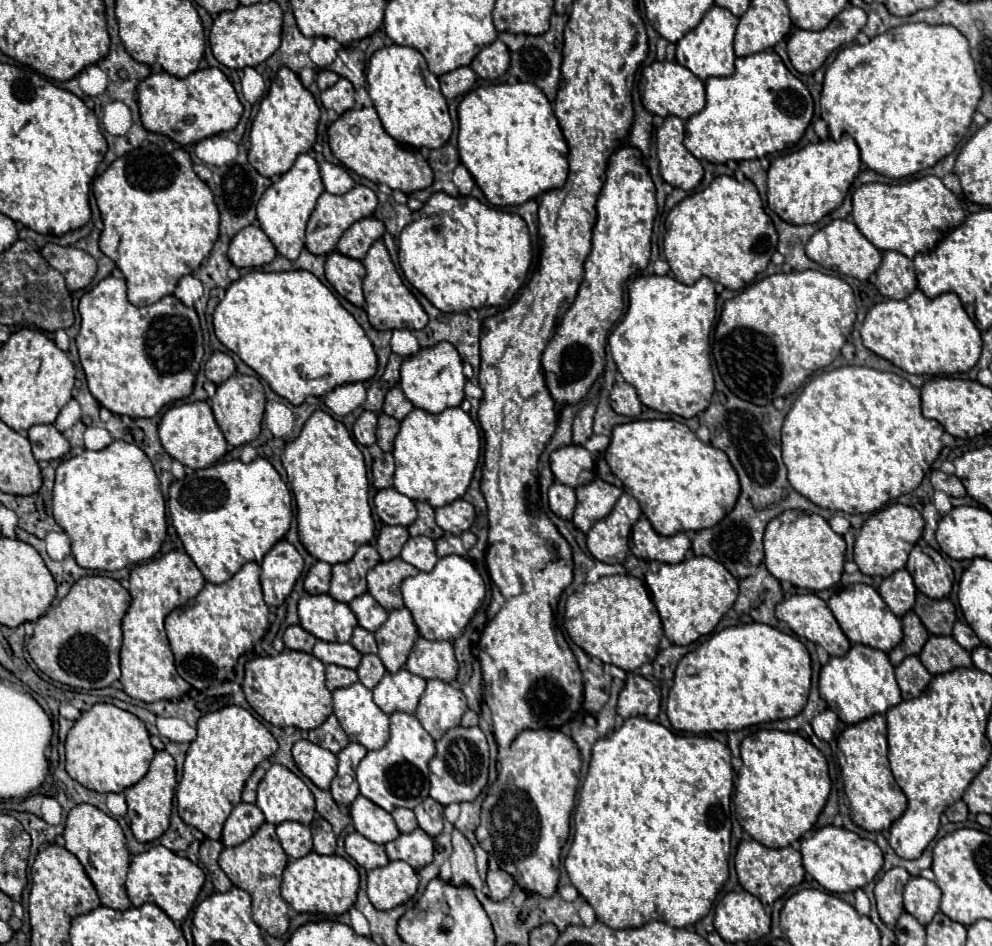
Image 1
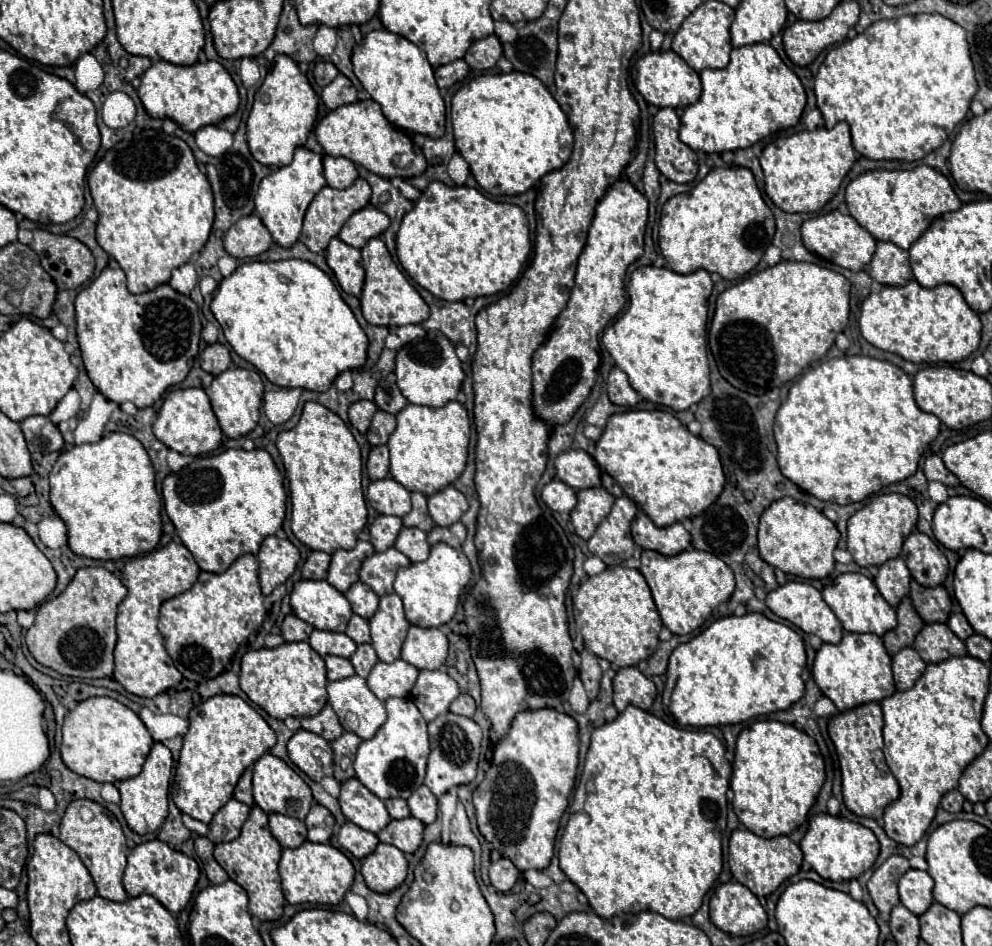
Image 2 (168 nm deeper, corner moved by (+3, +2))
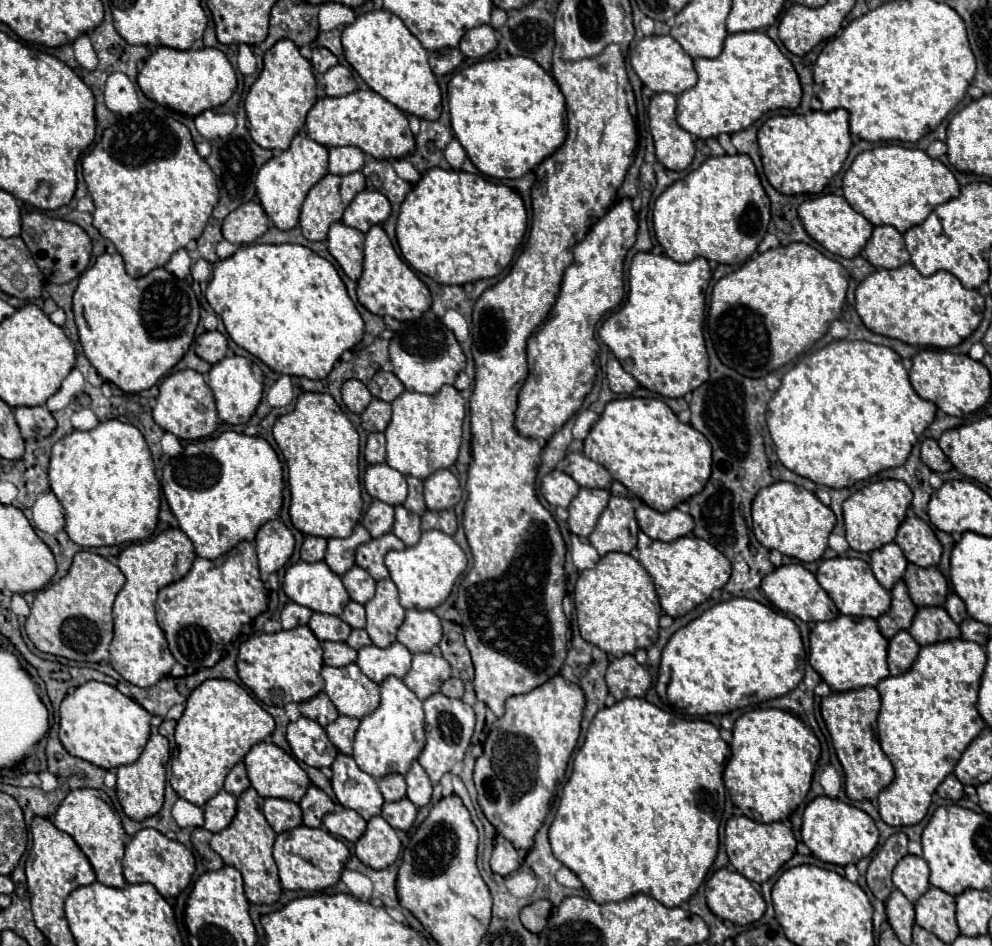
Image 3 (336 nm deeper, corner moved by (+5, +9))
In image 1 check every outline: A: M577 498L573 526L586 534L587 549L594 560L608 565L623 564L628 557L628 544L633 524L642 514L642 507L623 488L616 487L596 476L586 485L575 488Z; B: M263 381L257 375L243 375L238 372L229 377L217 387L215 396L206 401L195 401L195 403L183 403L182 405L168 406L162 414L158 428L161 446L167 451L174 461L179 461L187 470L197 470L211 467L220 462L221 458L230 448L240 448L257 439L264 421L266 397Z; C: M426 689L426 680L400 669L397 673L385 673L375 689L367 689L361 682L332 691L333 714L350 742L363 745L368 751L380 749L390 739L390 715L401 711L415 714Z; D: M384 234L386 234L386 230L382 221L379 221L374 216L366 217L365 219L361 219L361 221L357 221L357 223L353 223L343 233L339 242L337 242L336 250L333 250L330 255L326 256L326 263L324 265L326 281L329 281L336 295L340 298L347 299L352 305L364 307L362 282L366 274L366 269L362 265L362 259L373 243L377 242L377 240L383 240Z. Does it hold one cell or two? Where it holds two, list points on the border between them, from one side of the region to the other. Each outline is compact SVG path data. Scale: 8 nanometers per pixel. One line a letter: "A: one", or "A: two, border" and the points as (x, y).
A: two, border (624, 490), (611, 509), (602, 518), (597, 520), (588, 529), (586, 534)
B: two, border (209, 402), (216, 424), (229, 446)
C: two, border (372, 690), (372, 700), (389, 716)
D: two, border (336, 249), (341, 254), (361, 261)

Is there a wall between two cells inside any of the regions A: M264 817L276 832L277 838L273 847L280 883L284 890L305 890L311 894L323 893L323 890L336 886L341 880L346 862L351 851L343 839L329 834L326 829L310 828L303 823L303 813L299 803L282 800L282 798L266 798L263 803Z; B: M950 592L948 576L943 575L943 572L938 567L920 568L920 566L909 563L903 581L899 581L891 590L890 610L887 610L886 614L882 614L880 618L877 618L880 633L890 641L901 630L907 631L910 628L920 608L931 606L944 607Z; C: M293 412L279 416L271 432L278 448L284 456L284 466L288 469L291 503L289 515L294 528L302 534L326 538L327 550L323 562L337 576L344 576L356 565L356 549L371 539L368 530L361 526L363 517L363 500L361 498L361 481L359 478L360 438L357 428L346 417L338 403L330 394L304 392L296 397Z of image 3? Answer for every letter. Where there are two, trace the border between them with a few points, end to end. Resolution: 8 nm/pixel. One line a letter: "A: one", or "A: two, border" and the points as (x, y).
A: two, border (302, 822), (296, 827), (276, 834)
B: two, border (903, 580), (909, 598), (919, 608)
C: two, border (359, 521), (346, 537), (331, 537), (327, 541)

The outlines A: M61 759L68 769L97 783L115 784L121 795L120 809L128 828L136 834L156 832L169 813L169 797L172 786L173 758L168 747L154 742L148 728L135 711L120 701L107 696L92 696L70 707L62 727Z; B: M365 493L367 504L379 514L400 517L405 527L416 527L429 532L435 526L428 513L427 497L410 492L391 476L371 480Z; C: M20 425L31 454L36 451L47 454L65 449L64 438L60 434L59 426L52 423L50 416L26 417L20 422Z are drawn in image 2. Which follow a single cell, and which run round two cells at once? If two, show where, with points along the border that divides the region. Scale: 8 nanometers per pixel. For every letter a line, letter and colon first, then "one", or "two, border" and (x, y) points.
A: two, border (154, 742), (139, 772), (134, 776), (117, 780), (114, 783)
B: two, border (411, 492), (410, 509), (401, 518)
C: one

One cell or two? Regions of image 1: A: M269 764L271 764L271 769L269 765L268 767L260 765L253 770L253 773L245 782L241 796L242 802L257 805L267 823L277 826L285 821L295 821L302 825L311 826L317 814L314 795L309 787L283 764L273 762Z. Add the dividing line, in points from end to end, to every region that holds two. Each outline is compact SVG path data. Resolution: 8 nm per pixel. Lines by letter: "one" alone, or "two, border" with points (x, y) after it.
A: two, border (267, 767), (258, 782), (254, 803)

